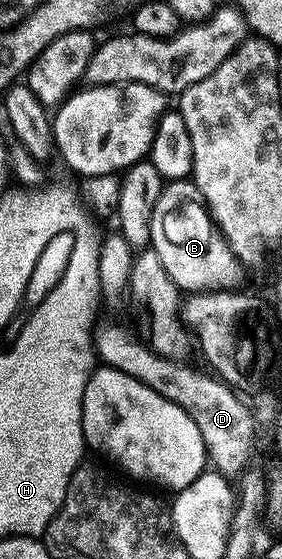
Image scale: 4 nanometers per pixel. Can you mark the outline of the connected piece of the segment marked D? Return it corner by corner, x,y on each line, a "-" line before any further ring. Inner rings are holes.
106,321
94,330
94,352
103,366
124,371
124,375
132,375
132,379
140,379
152,391
164,395
176,407
188,411
192,423
200,427
200,435
204,435
204,447
209,464
227,479
239,476
238,472
246,465
250,457
250,424
256,418
251,406
246,405
233,393
227,382
193,369
186,361
173,361
164,355
154,352
149,344
133,328
117,325
114,321

